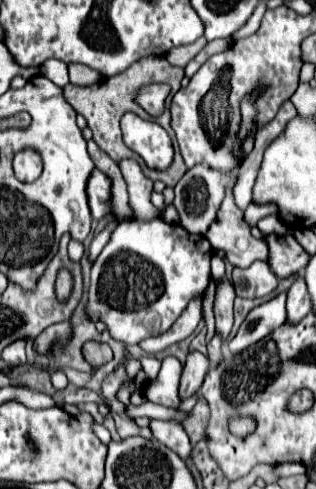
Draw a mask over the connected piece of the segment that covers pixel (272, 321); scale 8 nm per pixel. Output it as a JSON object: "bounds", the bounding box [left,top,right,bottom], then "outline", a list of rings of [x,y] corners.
{"bounds":[229,292,287,354],"outline":[[[281,292],[275,298],[259,304],[257,308],[253,308],[247,314],[247,318],[239,326],[235,338],[229,340],[229,350],[233,354],[237,354],[241,350],[253,346],[255,342],[263,340],[269,332],[273,332],[275,328],[279,328],[281,324],[285,324],[285,320],[287,320],[285,292]]]}

